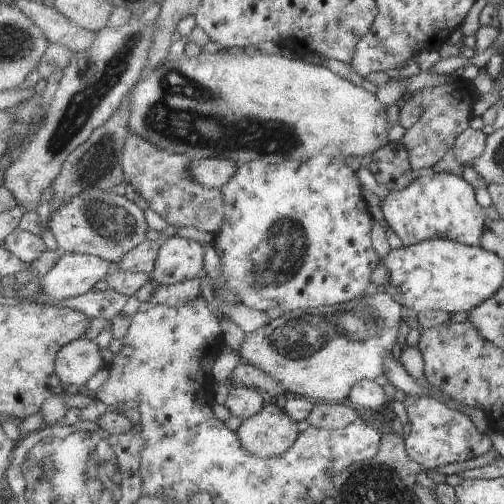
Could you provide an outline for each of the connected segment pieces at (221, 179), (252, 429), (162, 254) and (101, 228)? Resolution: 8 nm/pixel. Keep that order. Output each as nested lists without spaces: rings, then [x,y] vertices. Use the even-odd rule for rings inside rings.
[[[191,159],[191,176],[197,184],[207,188],[223,188],[231,182],[231,178],[237,174],[239,164],[233,160],[219,159]]]
[[[266,402],[261,412],[241,422],[236,433],[245,452],[271,458],[286,454],[303,432],[284,409]]]
[[[175,235],[158,252],[152,278],[159,285],[172,285],[196,279],[204,271],[205,248],[192,239]]]
[[[96,190],[75,196],[69,203],[52,212],[49,222],[62,253],[95,255],[114,266],[123,260],[127,252],[147,240],[150,228],[146,212],[129,201],[127,196],[118,195],[112,190]]]

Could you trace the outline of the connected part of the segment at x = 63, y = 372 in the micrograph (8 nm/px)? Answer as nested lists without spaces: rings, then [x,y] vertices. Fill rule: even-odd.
[[[81,338],[59,351],[55,366],[64,387],[84,389],[84,385],[106,364],[99,349],[97,343]]]

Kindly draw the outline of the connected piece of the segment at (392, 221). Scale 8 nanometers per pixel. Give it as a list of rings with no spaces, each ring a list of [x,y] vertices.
[[[448,171],[417,175],[409,188],[401,192],[390,192],[382,201],[382,210],[387,224],[402,240],[404,247],[436,238],[481,247],[487,213],[477,204],[475,187],[465,177]]]

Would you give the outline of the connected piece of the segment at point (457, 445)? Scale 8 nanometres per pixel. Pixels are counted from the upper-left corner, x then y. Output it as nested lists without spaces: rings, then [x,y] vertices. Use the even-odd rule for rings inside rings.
[[[406,396],[402,404],[411,425],[409,434],[403,437],[405,452],[425,469],[439,468],[453,462],[467,462],[494,450],[491,438],[481,434],[463,412],[447,406],[436,397]]]

